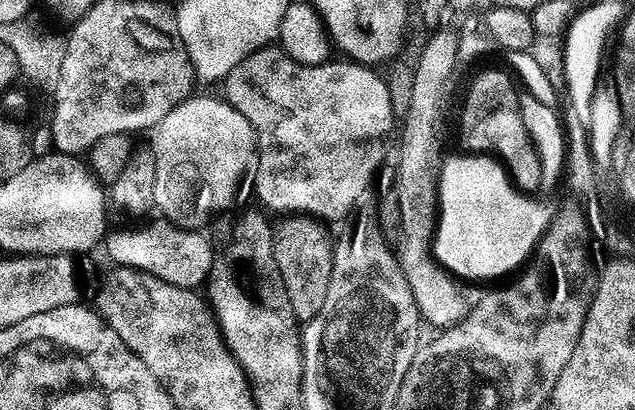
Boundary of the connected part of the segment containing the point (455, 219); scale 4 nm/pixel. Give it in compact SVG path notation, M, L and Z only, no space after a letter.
M487 154L448 155L438 180L438 223L434 231L433 256L449 273L467 280L491 280L494 276L510 277L511 271L522 269L534 253L539 239L551 223L552 213L543 204L515 187L498 159Z

